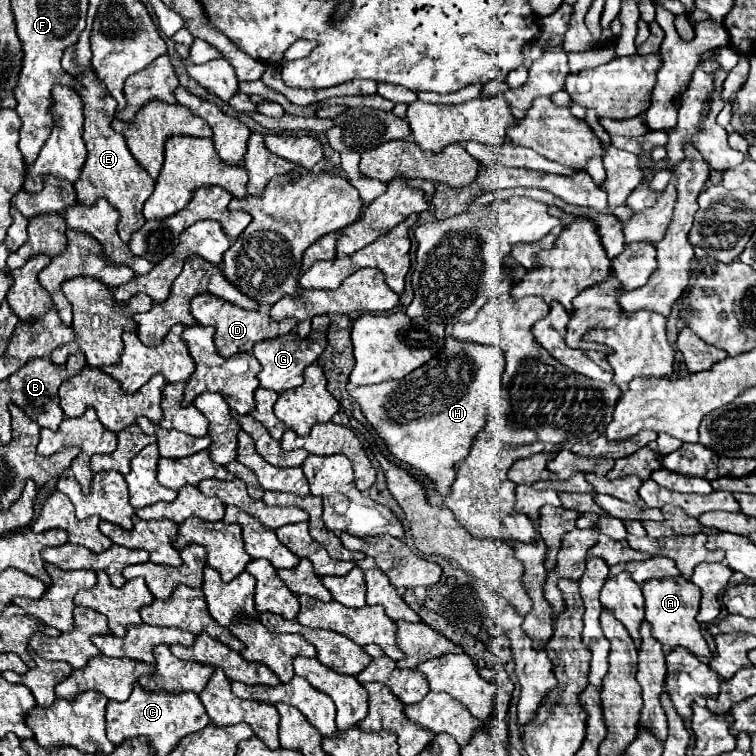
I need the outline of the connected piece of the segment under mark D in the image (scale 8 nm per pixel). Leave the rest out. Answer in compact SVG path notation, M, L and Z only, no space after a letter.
M207 292L199 294L191 300L191 314L197 320L197 324L213 326L217 330L215 346L223 358L229 358L229 356L235 356L241 352L251 352L257 342L267 340L267 338L285 336L297 326L295 318L285 318L281 322L275 322L275 320L271 320L271 316L265 310L243 310L243 308L229 304L227 300L223 300L219 296L211 296Z

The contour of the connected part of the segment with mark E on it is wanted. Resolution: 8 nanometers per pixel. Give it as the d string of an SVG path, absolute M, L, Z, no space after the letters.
M89 14L87 28L79 34L79 40L75 44L75 64L81 68L81 74L75 76L75 80L79 82L79 88L75 88L75 92L83 100L83 116L85 116L83 142L87 146L87 160L83 164L79 180L75 180L75 190L77 190L77 200L87 206L91 206L101 196L107 198L121 212L121 222L119 222L117 230L119 230L121 240L129 242L131 234L145 224L141 208L143 208L145 200L151 196L151 192L155 188L155 180L131 156L131 152L125 144L125 138L111 128L111 120L115 118L117 102L107 92L105 84L99 82L97 74L91 68L91 48L89 48L91 24L93 24L93 16Z

